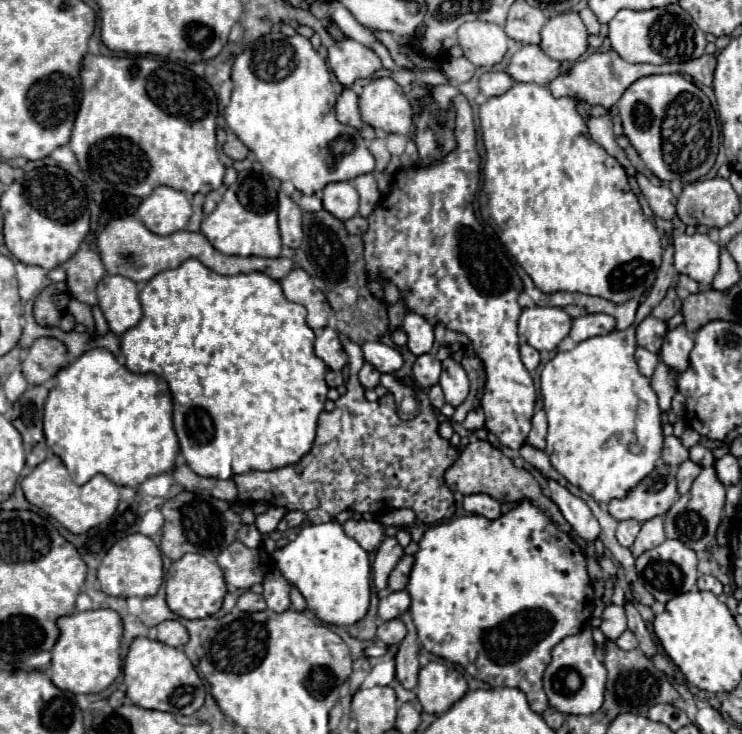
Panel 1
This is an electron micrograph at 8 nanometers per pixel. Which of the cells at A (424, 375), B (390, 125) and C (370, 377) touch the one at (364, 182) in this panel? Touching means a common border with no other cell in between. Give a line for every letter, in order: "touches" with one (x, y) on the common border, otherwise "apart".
A: apart
B: apart
C: apart

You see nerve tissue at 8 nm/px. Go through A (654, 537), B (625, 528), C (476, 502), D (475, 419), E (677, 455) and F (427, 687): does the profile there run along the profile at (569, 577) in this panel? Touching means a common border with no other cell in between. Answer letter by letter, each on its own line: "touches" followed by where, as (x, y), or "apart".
A: apart
B: apart
C: touches (483, 516)
D: apart
E: apart
F: touches (454, 665)

